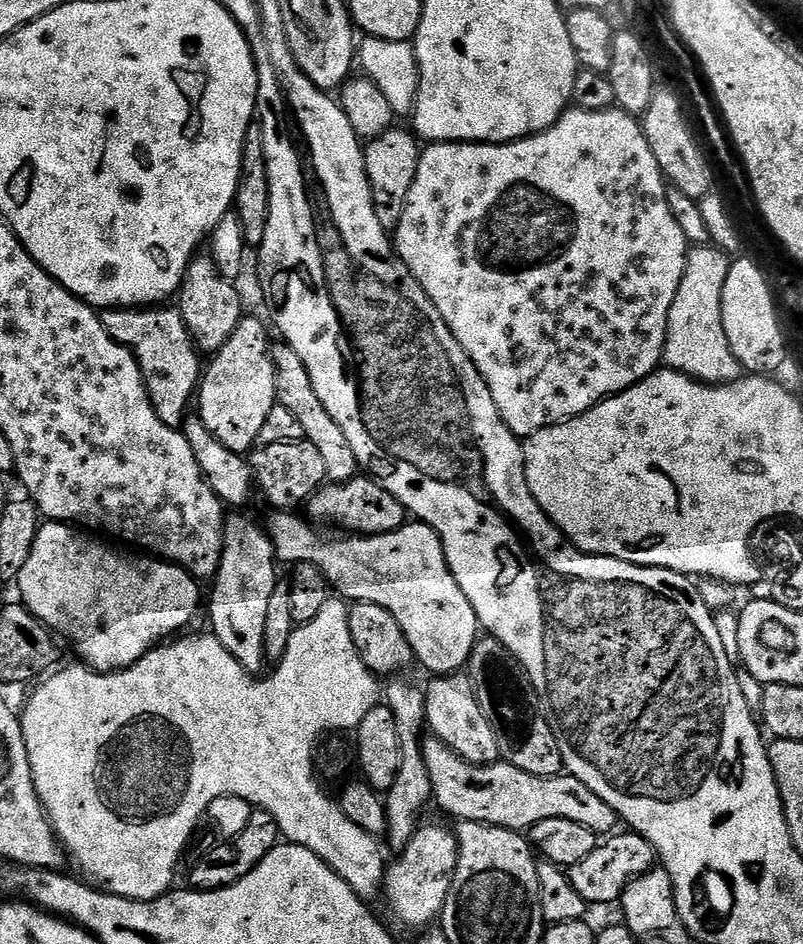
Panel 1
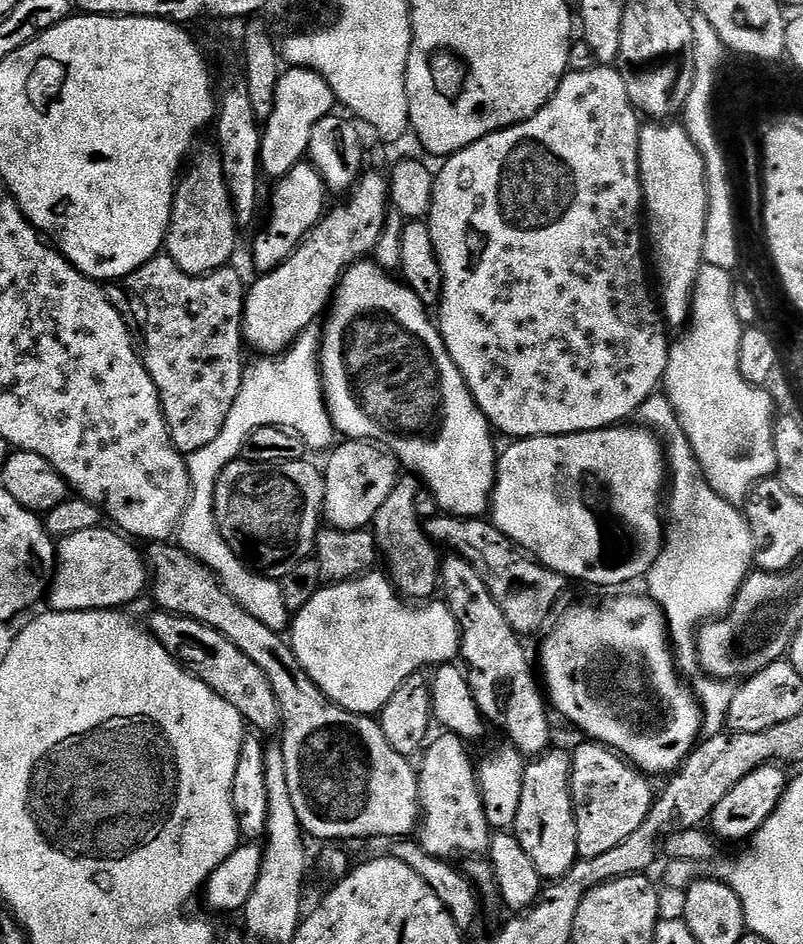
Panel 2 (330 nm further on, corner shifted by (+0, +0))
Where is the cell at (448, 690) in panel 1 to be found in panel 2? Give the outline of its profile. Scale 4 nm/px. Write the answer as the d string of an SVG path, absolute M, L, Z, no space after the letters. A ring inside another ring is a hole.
M440 734L436 741L423 749L424 769L418 772L420 781L420 807L423 820L418 828L418 843L431 856L453 858L484 854L490 843L490 829L486 818L477 765L472 765L469 745L459 736ZM433 743L433 744L432 744ZM432 744L432 745L431 745Z

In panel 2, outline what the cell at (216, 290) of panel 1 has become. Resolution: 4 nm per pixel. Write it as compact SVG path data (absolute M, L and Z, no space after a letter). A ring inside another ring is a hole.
M215 147L198 152L191 157L177 183L168 237L164 240L166 255L191 276L205 276L229 267L233 263L232 255L236 252L238 233L236 212L232 208L230 190L226 186L220 153Z

